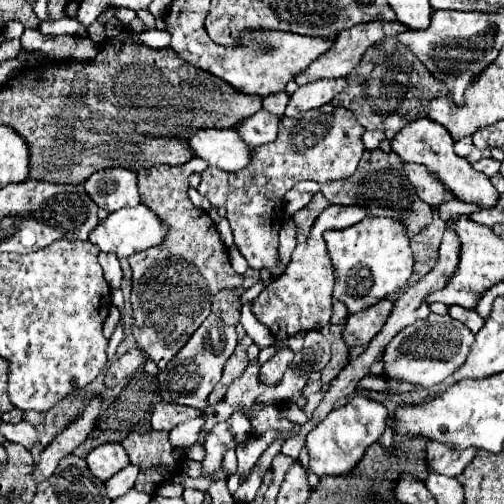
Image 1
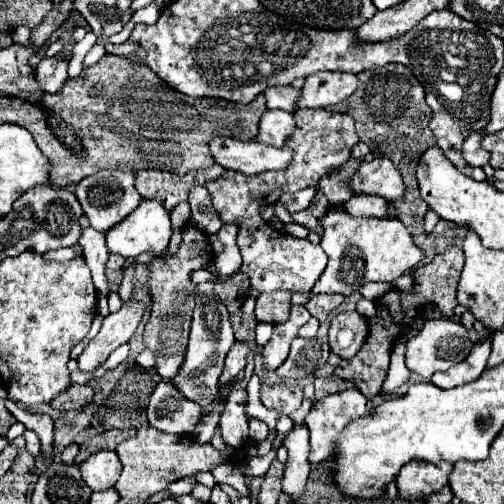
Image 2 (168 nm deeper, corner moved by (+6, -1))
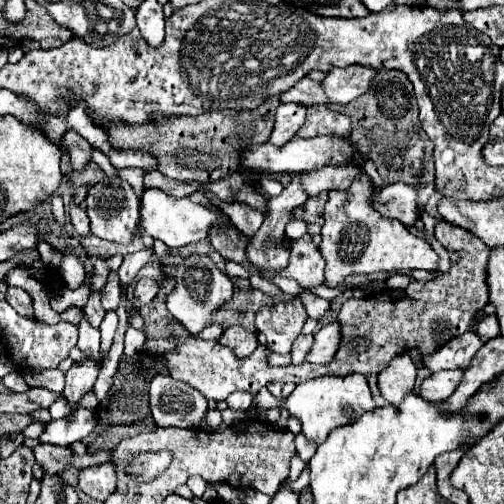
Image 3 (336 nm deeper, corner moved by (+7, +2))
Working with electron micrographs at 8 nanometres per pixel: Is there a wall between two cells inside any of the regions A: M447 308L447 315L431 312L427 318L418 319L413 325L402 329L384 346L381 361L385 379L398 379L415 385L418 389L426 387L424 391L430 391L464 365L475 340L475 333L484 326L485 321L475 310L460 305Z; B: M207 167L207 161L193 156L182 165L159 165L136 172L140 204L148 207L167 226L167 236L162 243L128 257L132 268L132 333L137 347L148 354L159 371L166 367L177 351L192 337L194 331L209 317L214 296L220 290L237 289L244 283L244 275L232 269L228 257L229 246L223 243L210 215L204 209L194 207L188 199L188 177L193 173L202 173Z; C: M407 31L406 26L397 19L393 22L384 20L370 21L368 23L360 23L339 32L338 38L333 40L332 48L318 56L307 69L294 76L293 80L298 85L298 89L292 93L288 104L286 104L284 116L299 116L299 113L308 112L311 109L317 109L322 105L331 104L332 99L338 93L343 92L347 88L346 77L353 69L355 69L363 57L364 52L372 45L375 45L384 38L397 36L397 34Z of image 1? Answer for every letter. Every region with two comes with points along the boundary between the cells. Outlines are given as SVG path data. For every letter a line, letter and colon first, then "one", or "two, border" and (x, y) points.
A: two, border (447, 315), (449, 314), (464, 324), (474, 334)
B: one
C: two, border (344, 78), (342, 76), (320, 78), (298, 86)

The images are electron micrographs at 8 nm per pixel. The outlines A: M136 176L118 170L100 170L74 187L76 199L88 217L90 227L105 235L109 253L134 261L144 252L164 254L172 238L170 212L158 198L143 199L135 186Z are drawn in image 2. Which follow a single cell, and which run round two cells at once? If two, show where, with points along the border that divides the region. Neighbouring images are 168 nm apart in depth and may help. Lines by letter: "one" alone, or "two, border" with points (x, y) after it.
A: two, border (142, 199), (127, 216), (105, 234)

